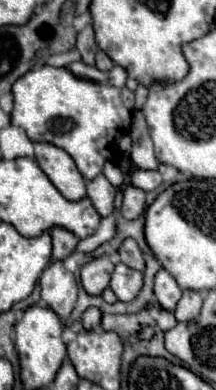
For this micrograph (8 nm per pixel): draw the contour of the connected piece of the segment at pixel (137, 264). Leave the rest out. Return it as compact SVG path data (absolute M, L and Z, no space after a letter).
M126 239L122 243L122 247L118 249L118 255L120 255L120 261L136 271L144 271L144 257L142 257L142 251L140 247L136 245L134 239Z

